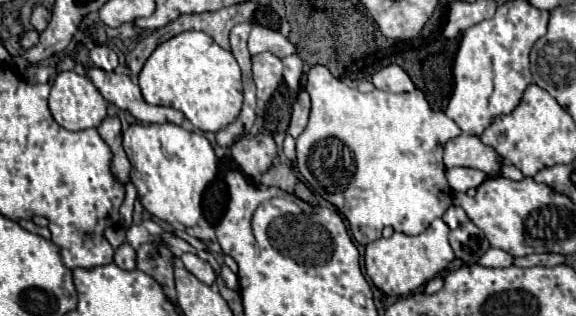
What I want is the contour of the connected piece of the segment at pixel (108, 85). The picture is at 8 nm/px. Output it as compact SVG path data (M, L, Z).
M88 69L88 77L96 85L96 89L102 93L102 97L110 103L114 103L118 109L128 111L134 119L140 123L174 123L182 125L186 121L184 113L180 113L174 107L158 107L148 105L140 93L140 87L126 75L126 73L106 73L102 69Z

